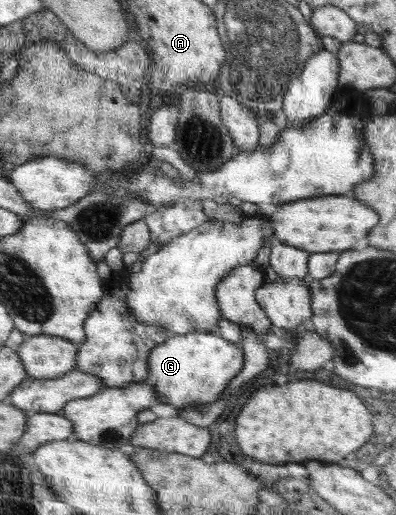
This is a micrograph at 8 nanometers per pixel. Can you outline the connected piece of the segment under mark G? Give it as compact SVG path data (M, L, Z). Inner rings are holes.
M192 331L188 334L171 335L150 351L148 359L148 381L155 388L164 404L171 404L177 410L187 406L198 406L216 402L227 389L229 382L241 371L244 364L241 346L223 339L218 332Z

